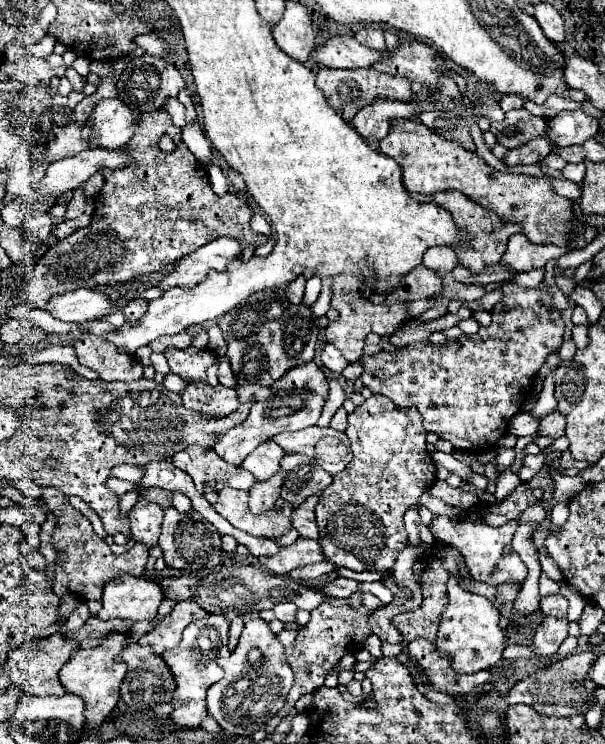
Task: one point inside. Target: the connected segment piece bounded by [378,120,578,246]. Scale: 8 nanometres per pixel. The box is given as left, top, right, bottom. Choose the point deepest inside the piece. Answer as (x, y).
(430, 164)

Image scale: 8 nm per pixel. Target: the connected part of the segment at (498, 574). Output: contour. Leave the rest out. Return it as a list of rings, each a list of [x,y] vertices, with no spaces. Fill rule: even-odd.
[[[438,516],[438,518],[432,520],[430,532],[434,534],[436,540],[440,540],[444,544],[450,544],[450,546],[454,546],[454,548],[460,550],[460,554],[464,556],[466,566],[468,566],[468,570],[470,570],[470,574],[472,574],[474,580],[498,586],[500,582],[520,582],[522,584],[526,580],[526,574],[528,574],[526,564],[522,562],[522,558],[518,556],[518,552],[514,552],[514,548],[510,546],[516,528],[518,528],[518,520],[506,522],[500,528],[492,528],[492,526],[486,526],[486,524],[454,522],[448,516]],[[506,548],[510,550],[508,556],[504,554]],[[510,558],[512,558],[512,566],[510,566]]]

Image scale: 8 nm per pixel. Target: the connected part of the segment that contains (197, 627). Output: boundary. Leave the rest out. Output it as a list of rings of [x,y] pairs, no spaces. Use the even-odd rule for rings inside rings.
[[[208,614],[206,618],[190,624],[184,634],[180,646],[166,650],[162,654],[164,662],[170,666],[170,672],[176,680],[176,690],[172,694],[170,706],[172,710],[172,720],[180,728],[200,728],[202,720],[208,718],[208,706],[206,706],[206,692],[212,684],[224,678],[224,670],[218,668],[216,660],[228,656],[228,620],[224,616]]]

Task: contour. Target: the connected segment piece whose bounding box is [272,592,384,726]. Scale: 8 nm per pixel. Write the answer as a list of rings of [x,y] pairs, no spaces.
[[[356,592],[344,600],[342,598],[328,598],[326,602],[322,602],[320,606],[316,606],[312,610],[312,618],[306,626],[298,628],[298,630],[286,628],[276,636],[286,650],[286,658],[288,658],[290,668],[296,674],[296,680],[294,680],[294,686],[288,694],[284,710],[280,710],[278,716],[272,720],[274,726],[280,724],[280,720],[294,710],[294,704],[298,702],[300,696],[310,694],[312,690],[316,690],[324,684],[326,672],[342,656],[360,652],[364,648],[366,638],[372,634],[372,628],[368,626],[368,616],[380,608],[384,608],[384,604],[374,594],[364,594],[364,592]]]

